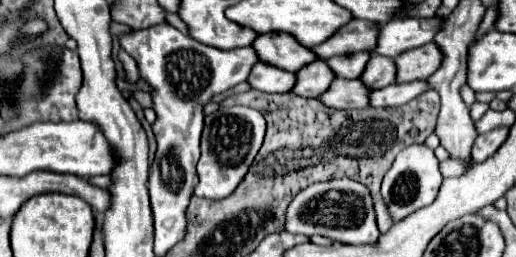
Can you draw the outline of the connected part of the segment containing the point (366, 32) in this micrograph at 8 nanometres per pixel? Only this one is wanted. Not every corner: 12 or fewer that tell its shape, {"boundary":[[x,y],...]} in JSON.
{"boundary":[[352,19],[328,41],[310,49],[326,61],[334,55],[372,51],[378,29]]}

